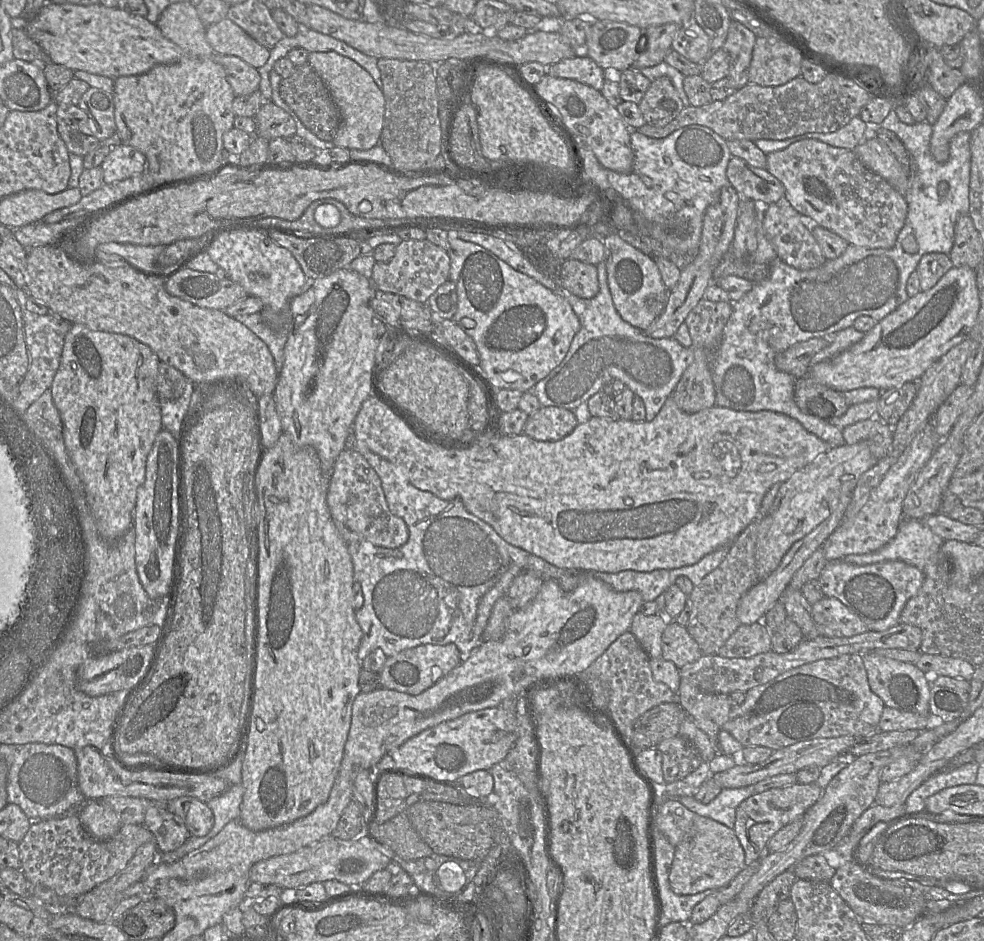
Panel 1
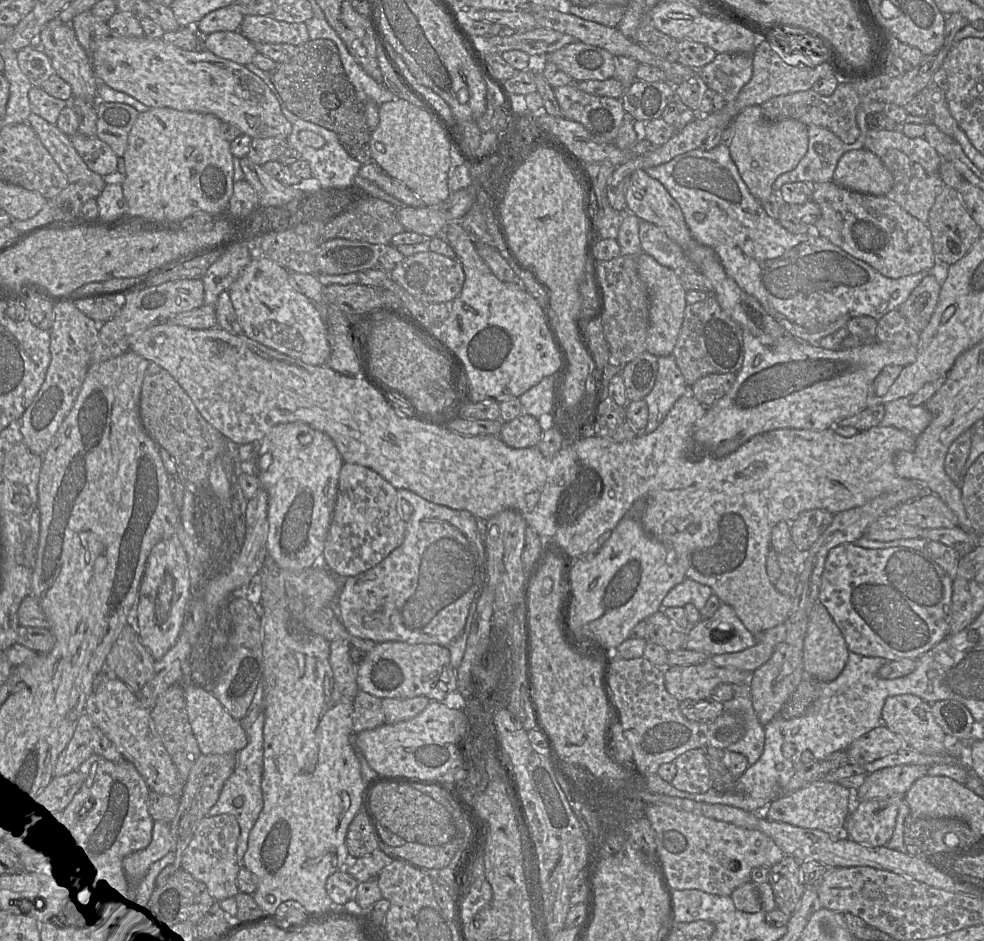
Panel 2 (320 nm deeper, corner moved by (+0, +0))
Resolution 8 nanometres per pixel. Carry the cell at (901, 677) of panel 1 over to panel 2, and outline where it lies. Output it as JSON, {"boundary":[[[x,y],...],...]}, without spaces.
{"boundary":[[[910,694],[888,697],[882,709],[882,721],[891,732],[904,740],[904,745],[927,755],[945,754],[947,735],[936,722],[930,704]]]}

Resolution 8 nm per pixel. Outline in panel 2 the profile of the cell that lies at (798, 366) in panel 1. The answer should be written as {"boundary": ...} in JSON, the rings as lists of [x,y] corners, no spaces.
{"boundary":[[[737,373],[709,374],[691,387],[691,393],[702,405],[710,407],[724,397],[736,381]]]}

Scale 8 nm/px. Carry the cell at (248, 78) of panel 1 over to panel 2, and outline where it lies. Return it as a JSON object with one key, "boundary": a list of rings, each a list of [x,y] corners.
{"boundary":[[[110,35],[93,43],[91,65],[100,84],[126,93],[149,108],[172,108],[178,111],[213,114],[222,122],[236,126],[242,134],[249,135],[252,139],[288,139],[292,132],[292,125],[283,115],[276,98],[258,76],[244,65],[220,58],[203,48],[187,51],[165,42],[162,38]]]}

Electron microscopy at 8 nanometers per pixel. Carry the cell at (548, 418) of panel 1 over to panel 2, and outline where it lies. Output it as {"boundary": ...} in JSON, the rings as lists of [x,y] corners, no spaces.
{"boundary":[[[521,413],[515,419],[503,422],[498,436],[513,448],[537,447],[545,428],[545,423],[540,423],[534,416]]]}

